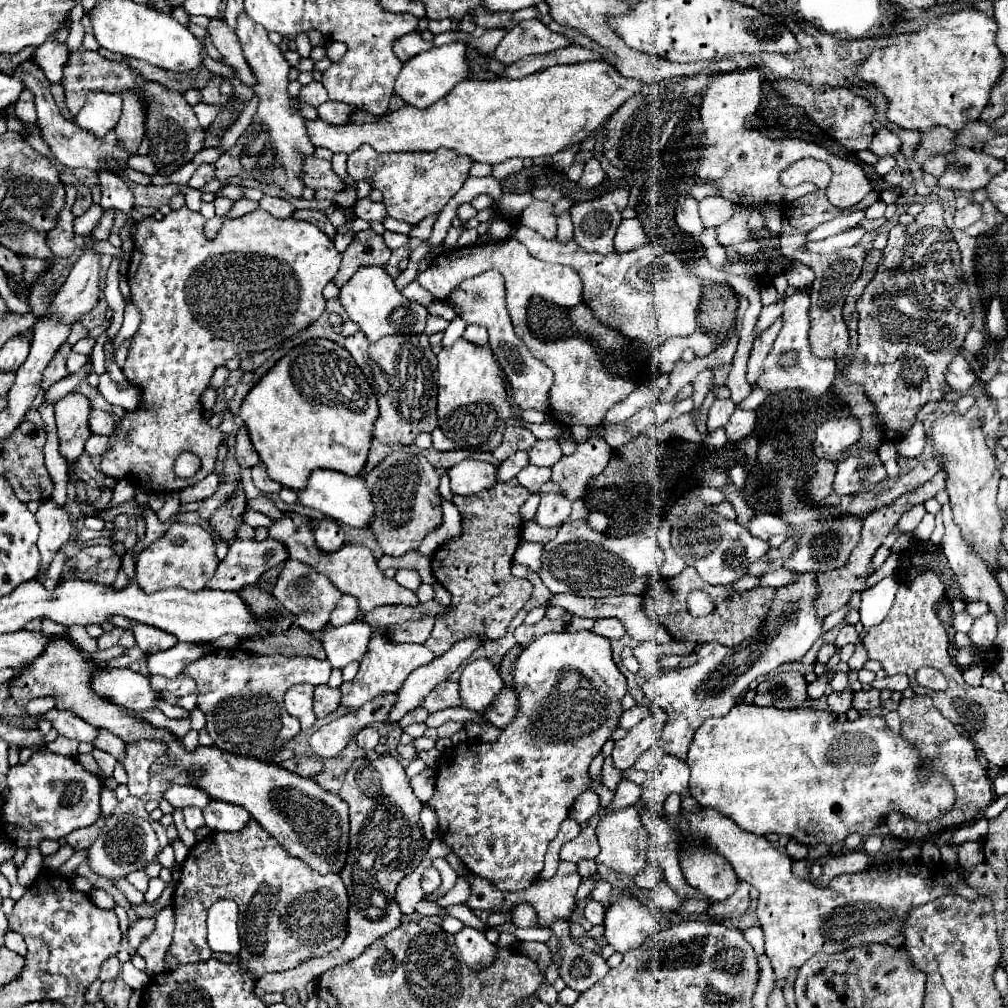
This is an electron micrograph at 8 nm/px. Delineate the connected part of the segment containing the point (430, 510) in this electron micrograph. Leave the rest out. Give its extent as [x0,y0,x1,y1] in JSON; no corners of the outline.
[364,447,442,557]

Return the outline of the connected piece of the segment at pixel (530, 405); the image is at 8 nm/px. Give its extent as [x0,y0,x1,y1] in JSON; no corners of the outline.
[442,271,554,413]

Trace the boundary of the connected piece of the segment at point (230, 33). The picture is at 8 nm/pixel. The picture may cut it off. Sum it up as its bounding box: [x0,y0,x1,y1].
[208,21,256,85]

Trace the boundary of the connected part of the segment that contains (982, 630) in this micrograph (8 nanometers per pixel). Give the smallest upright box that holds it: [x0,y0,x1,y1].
[968,613,998,647]

